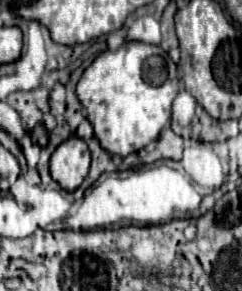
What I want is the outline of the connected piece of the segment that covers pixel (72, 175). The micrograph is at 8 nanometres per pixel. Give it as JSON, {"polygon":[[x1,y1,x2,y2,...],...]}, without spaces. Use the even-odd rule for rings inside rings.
{"polygon":[[73,135,51,155,51,177,65,191,75,191,89,173,89,161,91,157,87,143]]}

